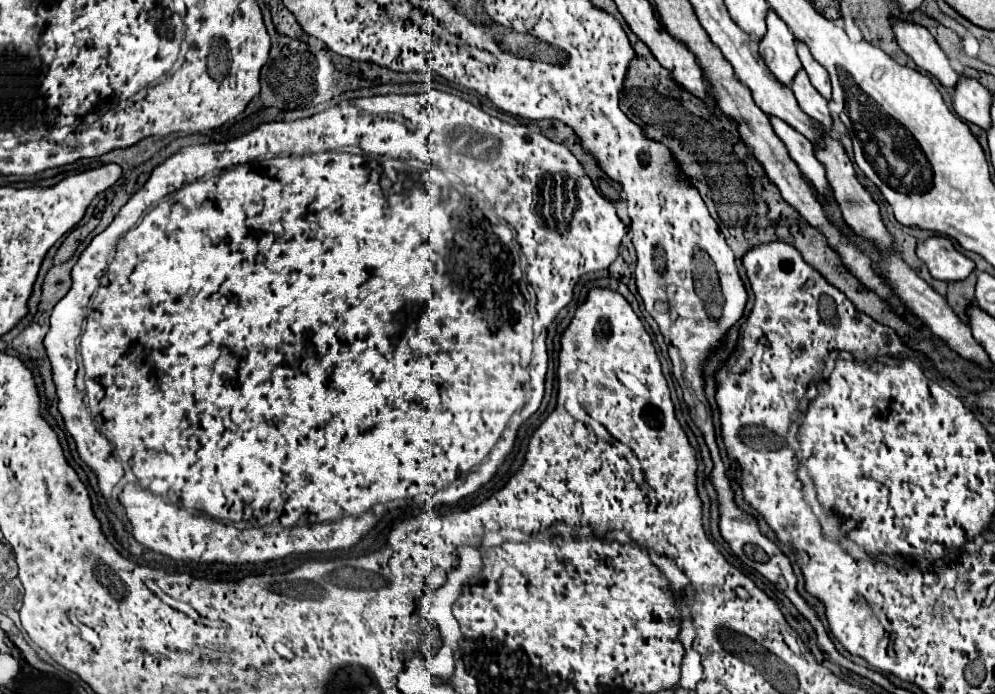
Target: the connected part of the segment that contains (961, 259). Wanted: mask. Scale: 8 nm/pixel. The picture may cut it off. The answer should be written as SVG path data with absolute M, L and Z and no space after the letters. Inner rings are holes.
M930 236L916 250L918 258L928 266L932 278L942 282L958 282L970 276L974 262L960 254L948 238Z

